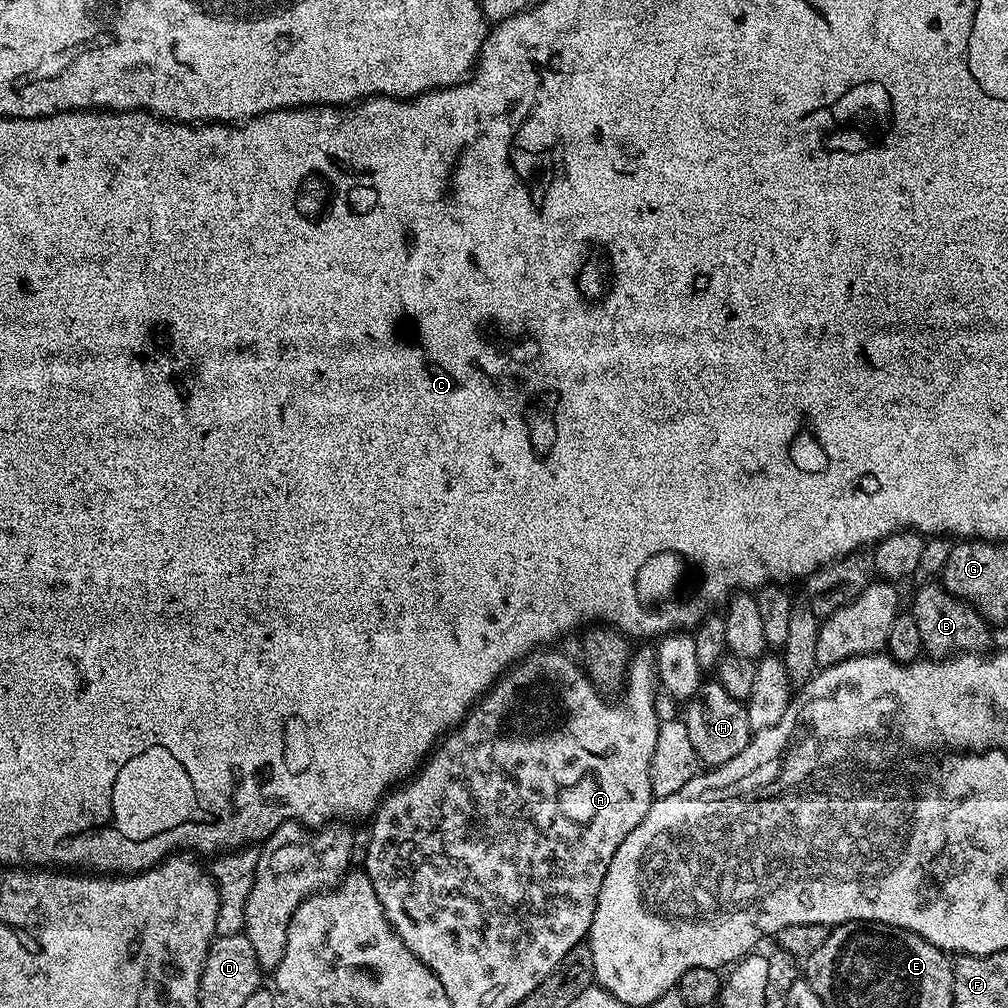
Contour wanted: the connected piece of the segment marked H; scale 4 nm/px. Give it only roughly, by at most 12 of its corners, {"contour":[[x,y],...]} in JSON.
{"contour":[[701,683],[682,713],[704,766],[738,758],[754,735],[747,707]]}

